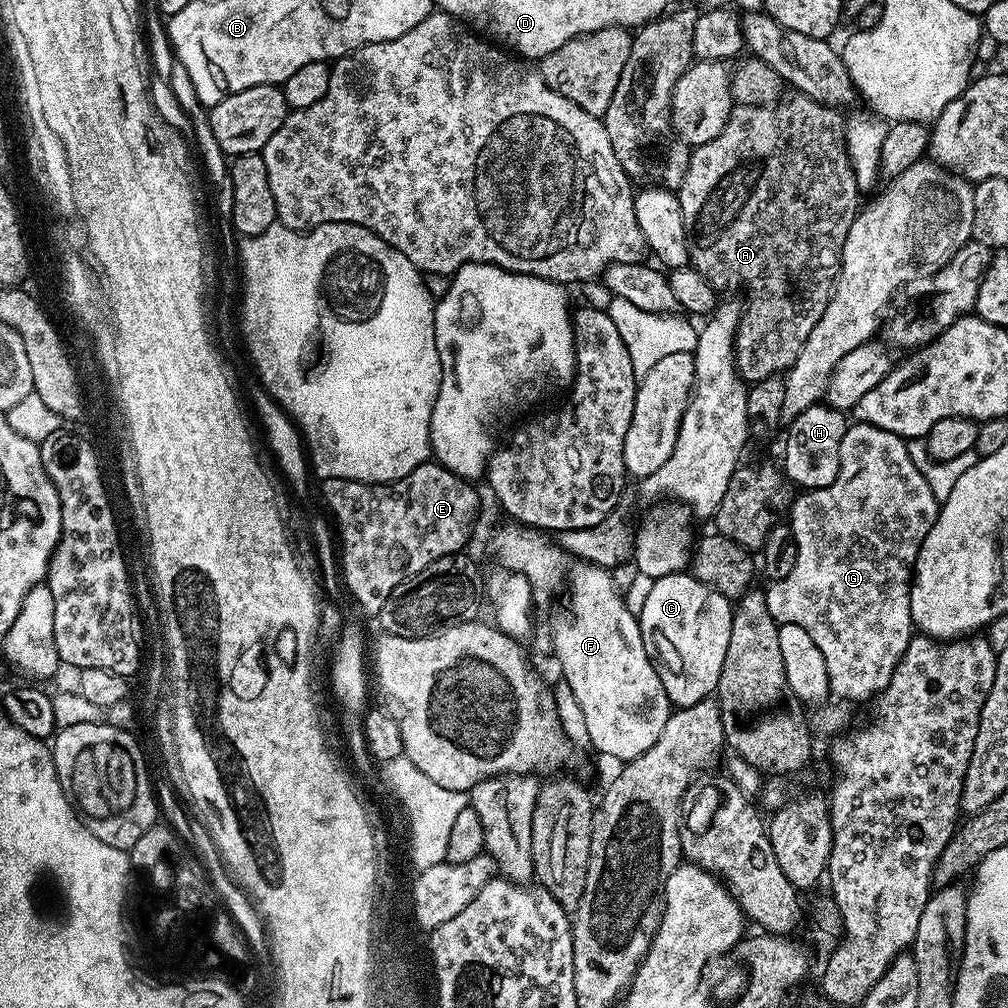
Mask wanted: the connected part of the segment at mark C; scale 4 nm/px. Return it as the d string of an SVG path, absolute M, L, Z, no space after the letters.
M684 570L653 579L648 586L644 605L638 608L642 642L652 657L658 678L662 678L669 705L689 708L700 700L709 699L716 691L716 683L722 674L722 662L726 662L726 645L730 643L733 601Z

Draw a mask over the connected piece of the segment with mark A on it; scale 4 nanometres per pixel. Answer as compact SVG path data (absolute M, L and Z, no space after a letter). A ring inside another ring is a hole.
M792 94L789 100L781 98L775 104L767 106L737 107L718 138L705 144L697 144L691 149L692 157L688 163L686 178L682 178L678 189L682 218L688 231L688 259L691 267L697 268L717 290L723 290L727 284L744 284L748 304L746 300L736 331L736 366L740 370L748 368L749 381L755 382L773 375L774 370L791 368L798 358L798 350L802 350L806 338L810 338L810 330L818 326L818 318L822 318L832 297L836 277L840 274L840 259L846 234L850 234L850 226L856 221L857 211L862 204L862 193L855 184L855 171L847 154L845 121L846 116L841 109L832 108L829 104L819 104L809 96Z

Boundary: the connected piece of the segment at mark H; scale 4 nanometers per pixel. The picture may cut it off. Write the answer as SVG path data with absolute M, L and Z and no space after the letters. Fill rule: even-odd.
M821 402L802 410L802 414L795 416L791 424L787 425L782 471L797 489L825 488L834 482L834 478L838 478L842 438L850 427L848 418L845 413Z

